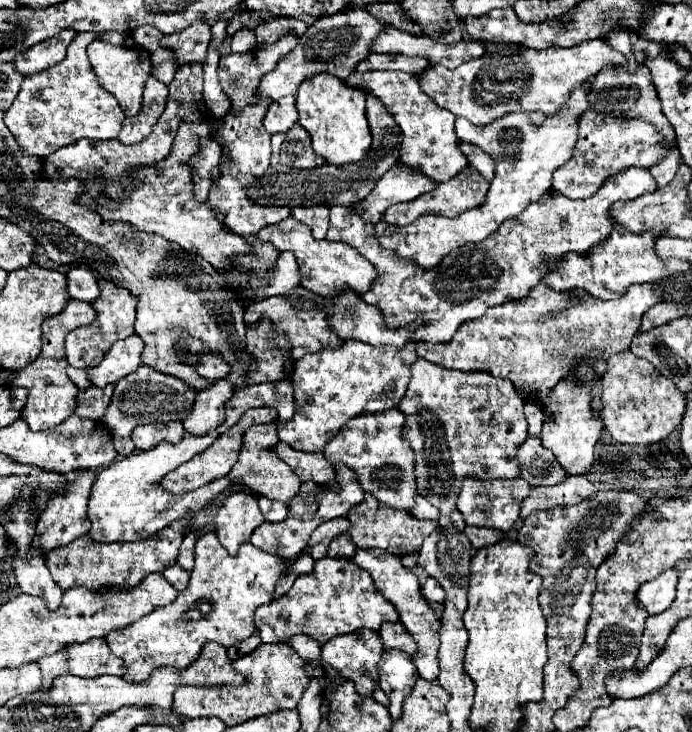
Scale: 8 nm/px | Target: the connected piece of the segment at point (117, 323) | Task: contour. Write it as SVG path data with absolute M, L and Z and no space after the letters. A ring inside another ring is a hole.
M100 280L100 298L96 298L96 304L92 304L96 310L96 320L88 326L80 326L72 330L66 338L66 356L68 362L76 368L94 366L102 360L102 354L122 338L128 338L134 334L134 316L136 316L136 298L122 286L116 286L114 282Z

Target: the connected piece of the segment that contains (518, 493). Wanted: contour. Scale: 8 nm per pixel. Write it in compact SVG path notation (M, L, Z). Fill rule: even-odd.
M464 478L456 508L464 514L466 524L470 526L486 526L508 532L514 522L520 518L520 502L528 496L530 484L524 478L496 478L496 480L480 480L480 478Z

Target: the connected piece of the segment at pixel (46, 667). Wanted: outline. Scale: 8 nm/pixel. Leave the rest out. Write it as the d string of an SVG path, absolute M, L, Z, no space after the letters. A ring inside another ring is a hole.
M56 652L52 656L44 656L38 660L40 668L42 668L42 690L48 690L48 686L52 684L52 680L60 674L66 674L66 656L62 652Z

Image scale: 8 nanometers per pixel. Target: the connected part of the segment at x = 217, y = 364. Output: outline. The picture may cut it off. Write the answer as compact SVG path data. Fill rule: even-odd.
M206 354L204 358L186 358L186 362L194 364L194 368L198 370L200 376L208 378L208 380L220 380L228 374L228 364L222 360L222 356L210 356Z

